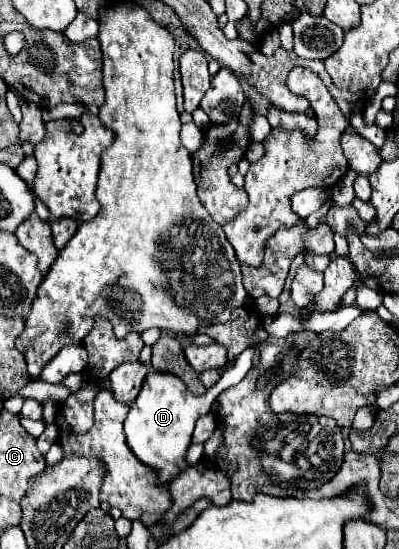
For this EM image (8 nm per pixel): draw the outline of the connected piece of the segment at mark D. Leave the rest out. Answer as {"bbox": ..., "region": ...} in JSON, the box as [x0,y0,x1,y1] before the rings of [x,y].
{"bbox":[124,370,220,482],"region":[[[148,370],[138,398],[130,404],[130,412],[124,422],[124,432],[132,452],[136,452],[136,456],[144,464],[158,470],[160,482],[170,482],[180,470],[188,466],[184,462],[184,456],[192,440],[194,424],[200,416],[210,412],[210,406],[218,398],[218,394],[220,390],[212,388],[210,396],[194,396],[188,386],[184,386],[184,382],[174,374]]]}

